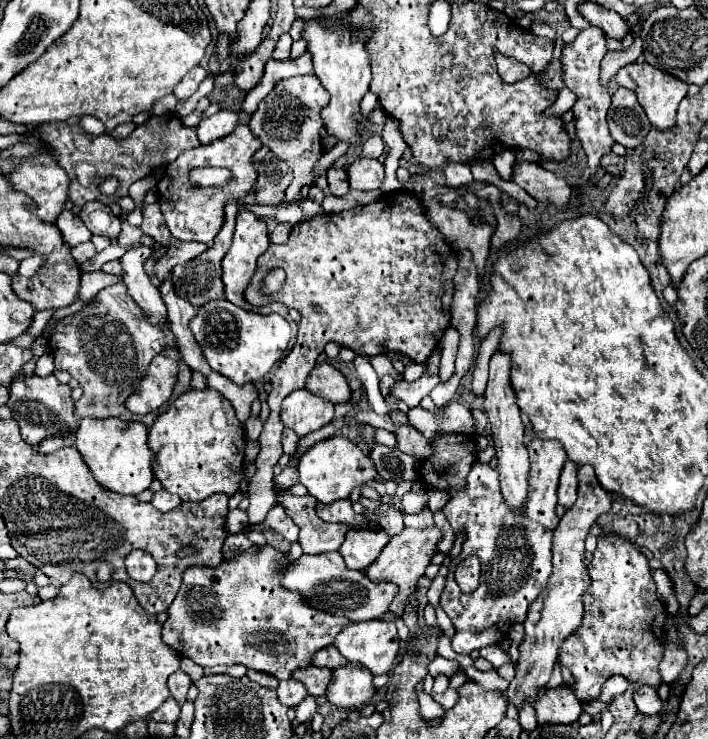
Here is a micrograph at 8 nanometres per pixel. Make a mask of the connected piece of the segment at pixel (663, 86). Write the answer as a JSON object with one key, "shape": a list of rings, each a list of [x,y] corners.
{"shape":[[[632,63],[632,65],[626,65],[624,69],[618,71],[616,75],[616,83],[620,87],[626,87],[626,89],[632,89],[636,91],[638,95],[638,101],[640,105],[644,107],[650,123],[660,129],[660,131],[668,131],[672,125],[676,125],[676,109],[680,105],[680,101],[686,97],[686,91],[688,91],[688,85],[686,83],[680,83],[680,79],[668,75],[666,71],[660,71],[648,63]]]}

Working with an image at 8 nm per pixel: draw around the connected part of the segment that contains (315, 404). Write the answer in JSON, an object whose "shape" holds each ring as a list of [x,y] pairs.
{"shape":[[[298,389],[282,401],[280,417],[284,427],[290,427],[298,437],[304,437],[332,421],[334,405],[318,395],[312,395],[308,389]]]}

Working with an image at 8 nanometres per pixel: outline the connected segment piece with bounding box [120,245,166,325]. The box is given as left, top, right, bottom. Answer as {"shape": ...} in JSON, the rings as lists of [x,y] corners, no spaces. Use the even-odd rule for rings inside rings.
{"shape":[[[136,245],[120,257],[120,263],[122,263],[122,281],[126,283],[130,297],[144,309],[148,319],[154,325],[158,325],[158,323],[166,321],[166,307],[164,307],[158,287],[152,285],[146,269],[144,269],[144,263],[152,255],[154,255],[152,247]]]}

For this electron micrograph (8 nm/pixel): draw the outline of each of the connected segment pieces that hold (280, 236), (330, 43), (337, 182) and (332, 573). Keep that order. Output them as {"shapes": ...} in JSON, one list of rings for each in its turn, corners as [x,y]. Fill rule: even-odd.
{"shapes":[[[[280,223],[280,225],[272,231],[270,241],[272,241],[272,243],[286,243],[290,231],[292,231],[292,225],[290,225],[290,223]]],[[[310,19],[306,21],[306,29],[302,37],[308,41],[308,51],[312,53],[314,75],[330,93],[330,103],[320,111],[324,129],[332,137],[336,137],[336,141],[344,141],[350,147],[356,147],[362,141],[364,123],[356,121],[354,115],[360,113],[362,97],[370,89],[370,63],[368,63],[368,53],[364,51],[366,39],[360,39],[356,43],[350,41],[352,29],[354,27],[332,31],[332,27],[326,21],[320,23],[320,19]]],[[[336,167],[328,169],[328,187],[330,187],[332,195],[346,195],[350,191],[346,171],[344,169],[336,169]]],[[[340,551],[322,553],[322,555],[302,555],[286,573],[284,587],[300,591],[312,607],[332,613],[344,615],[350,621],[372,621],[384,615],[396,595],[394,583],[374,583],[362,571],[352,571],[346,567]]]]}

